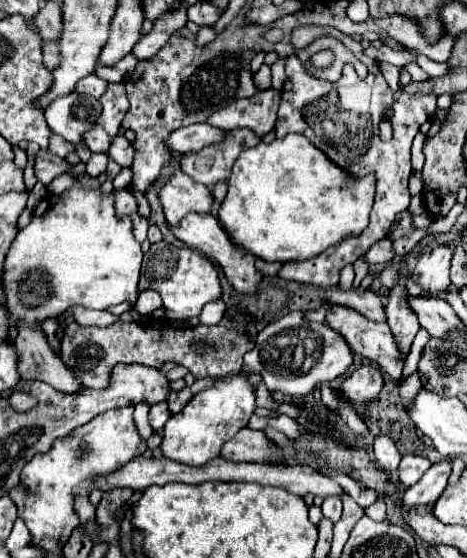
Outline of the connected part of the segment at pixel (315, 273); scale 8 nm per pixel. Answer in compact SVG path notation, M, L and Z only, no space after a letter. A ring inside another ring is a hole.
M329 26L295 28L293 36L291 36L291 44L295 46L295 50L301 50L307 44L311 44L313 40L317 40L319 36L333 36L337 40L341 40L353 54L361 56L361 60L371 70L371 74L367 76L367 82L371 84L373 98L369 98L371 102L363 112L345 110L343 104L339 104L339 96L335 94L333 84L309 76L305 72L303 64L299 62L297 54L291 54L285 62L287 78L285 78L285 86L281 90L281 106L279 106L275 136L283 138L291 132L303 134L313 146L317 146L321 152L325 152L325 156L329 156L329 160L333 160L333 164L341 166L341 170L345 170L351 178L363 178L367 174L375 174L375 188L377 188L375 190L375 204L373 204L371 218L369 218L369 226L365 228L365 232L361 232L361 236L349 236L349 238L341 240L339 244L331 246L329 250L321 252L319 256L311 258L311 260L285 262L281 266L281 270L277 272L277 276L285 278L285 280L295 280L295 282L303 282L303 284L315 284L315 286L327 286L329 288L329 286L339 282L341 268L347 266L347 264L353 264L357 258L365 256L367 250L375 242L387 238L389 232L391 232L391 226L395 222L395 216L399 212L407 210L409 200L411 200L411 194L409 194L409 176L411 176L409 150L411 150L411 142L413 142L415 134L419 132L419 126L433 118L433 112L437 109L438 96L432 93L407 94L404 92L400 98L394 99L391 88L387 86L387 82L383 80L383 74L379 72L377 62L363 54L363 46L359 42L341 34L335 28L329 28ZM387 108L393 110L393 117L389 120L391 128L393 128L393 138L389 142L383 142L379 138L379 124L381 124Z

